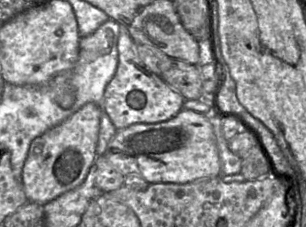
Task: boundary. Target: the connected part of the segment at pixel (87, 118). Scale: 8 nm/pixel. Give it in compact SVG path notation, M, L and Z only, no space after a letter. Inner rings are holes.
M86 103L64 122L31 142L21 179L29 202L45 205L83 183L98 157L101 111L100 105Z

